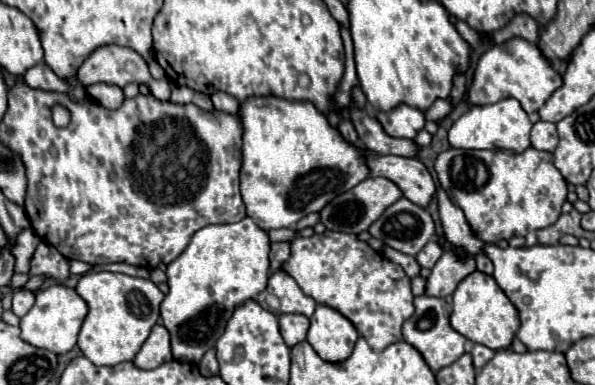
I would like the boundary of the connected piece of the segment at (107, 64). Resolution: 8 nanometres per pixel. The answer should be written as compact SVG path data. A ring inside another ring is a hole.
M100 46L100 50L94 50L92 58L88 58L88 62L84 62L84 66L80 66L78 78L80 78L80 84L84 88L90 86L90 84L96 84L96 82L112 82L120 88L124 88L128 82L148 84L151 93L162 101L170 99L173 86L167 78L164 78L163 82L155 80L150 74L148 64L144 62L144 58L140 54L136 54L132 48L124 48L124 46Z

